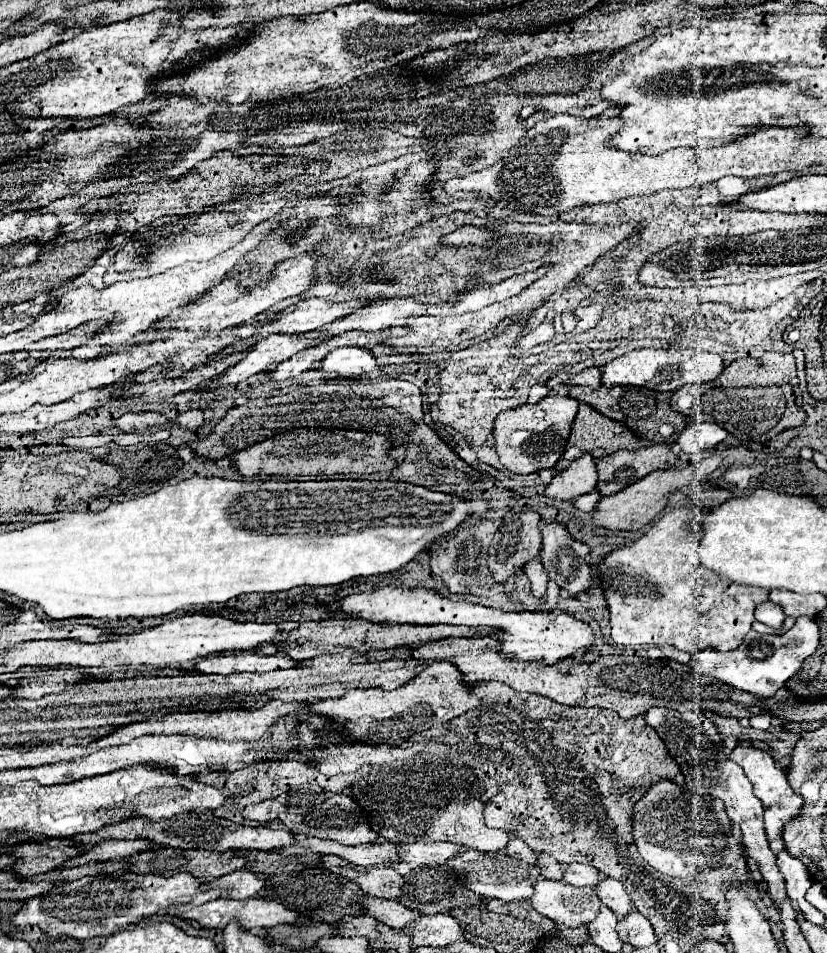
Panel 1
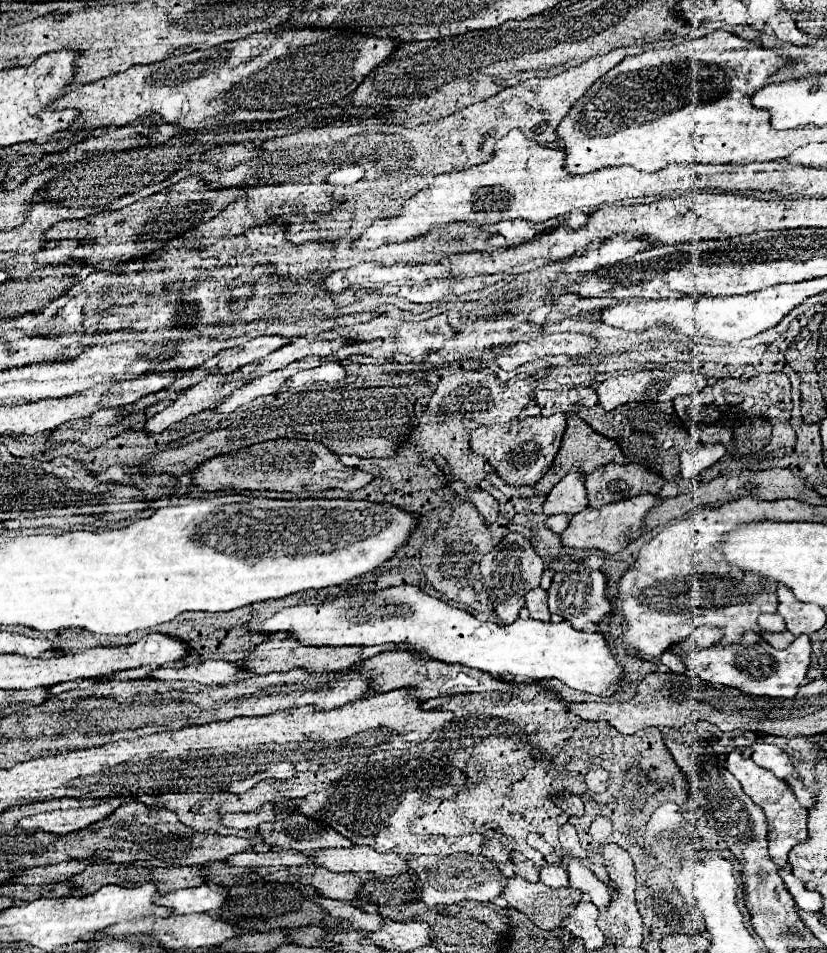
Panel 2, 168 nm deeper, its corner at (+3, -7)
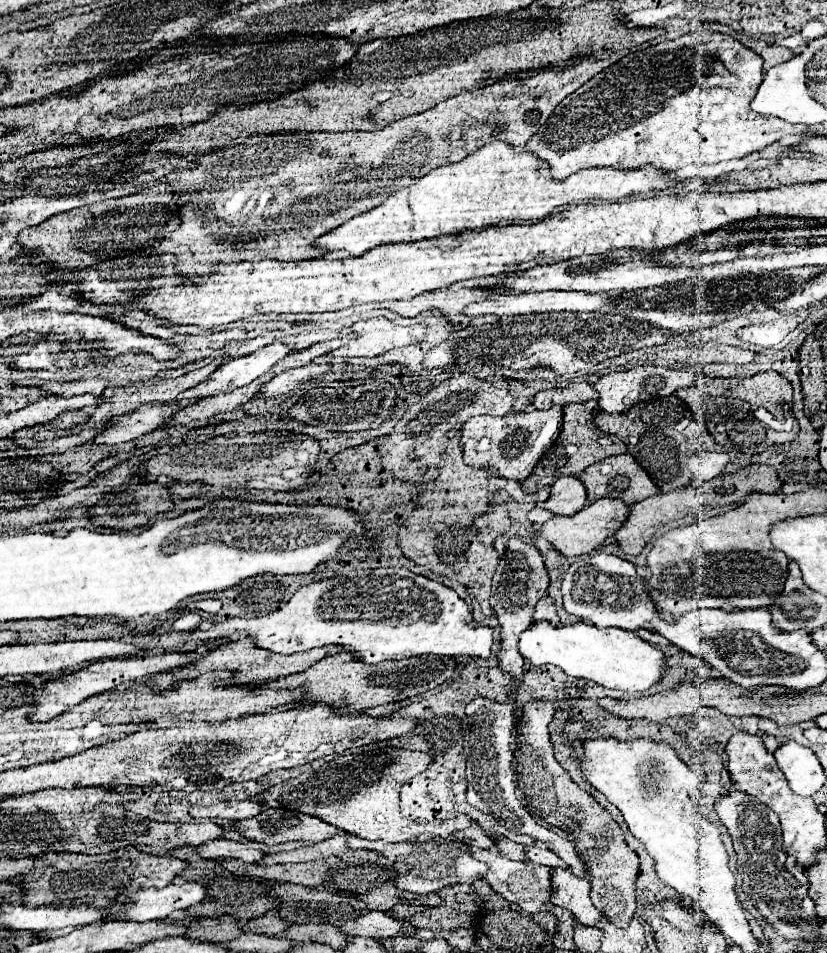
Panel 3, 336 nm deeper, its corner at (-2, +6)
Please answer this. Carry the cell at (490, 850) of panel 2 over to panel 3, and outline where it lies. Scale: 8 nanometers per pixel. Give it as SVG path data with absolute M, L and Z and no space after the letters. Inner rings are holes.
M472 823L468 829L462 829L462 831L456 831L452 833L454 839L470 845L470 847L480 847L480 849L496 849L494 841L490 837L486 837L484 829L478 825L478 823Z

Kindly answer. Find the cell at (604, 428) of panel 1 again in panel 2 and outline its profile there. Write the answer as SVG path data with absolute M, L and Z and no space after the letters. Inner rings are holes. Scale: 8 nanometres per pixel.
M569 412L561 448L553 460L551 472L547 472L547 492L557 482L553 474L555 466L567 466L587 476L599 466L605 466L609 462L615 464L627 462L627 458L619 450L619 444L611 442L611 438L603 438L603 434L595 434L591 426L587 426L587 422L583 422L577 414Z

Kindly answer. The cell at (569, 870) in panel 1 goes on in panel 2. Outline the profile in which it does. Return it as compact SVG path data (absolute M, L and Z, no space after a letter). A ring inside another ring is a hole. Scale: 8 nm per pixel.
M545 866L539 872L541 872L541 882L545 886L549 886L549 888L569 886L569 882L567 882L567 870L563 870L561 866Z

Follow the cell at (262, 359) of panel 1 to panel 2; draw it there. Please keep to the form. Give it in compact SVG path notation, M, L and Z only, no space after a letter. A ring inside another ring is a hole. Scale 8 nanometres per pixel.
M209 374L203 382L185 390L165 410L149 418L143 428L149 432L163 432L165 428L183 420L185 416L197 414L207 408L215 408L219 402L223 402L223 398L227 398L227 394L231 394L233 390L237 390L247 382L247 378L229 380L229 376L231 374Z

